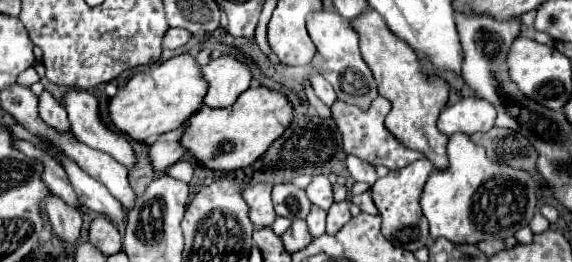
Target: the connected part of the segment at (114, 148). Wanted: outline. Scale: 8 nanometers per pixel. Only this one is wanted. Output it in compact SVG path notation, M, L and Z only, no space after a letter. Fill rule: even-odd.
M69 91L63 97L63 105L69 113L71 131L81 143L111 155L127 169L135 167L137 155L129 139L105 125L99 115L99 101L95 95L87 91Z

